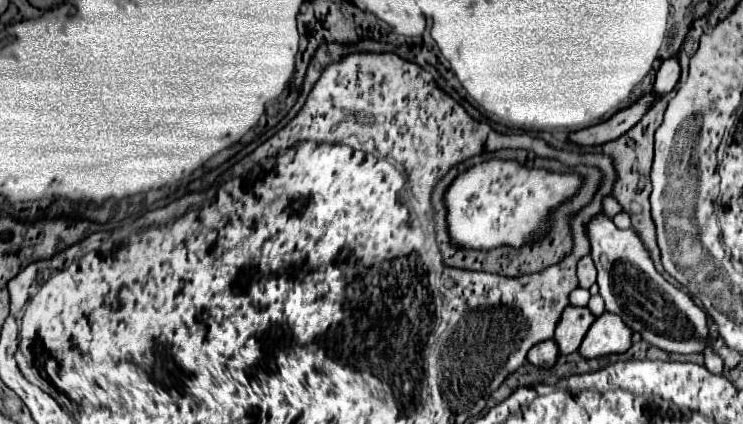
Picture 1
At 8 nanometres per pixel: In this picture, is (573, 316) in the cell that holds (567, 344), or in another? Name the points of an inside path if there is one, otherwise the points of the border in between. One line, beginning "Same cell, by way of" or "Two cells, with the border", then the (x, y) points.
Same cell, by way of (570, 330)

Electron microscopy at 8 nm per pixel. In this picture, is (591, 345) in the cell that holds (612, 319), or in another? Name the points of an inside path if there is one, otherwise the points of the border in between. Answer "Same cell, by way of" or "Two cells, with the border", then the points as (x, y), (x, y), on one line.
Same cell, by way of (600, 328)

